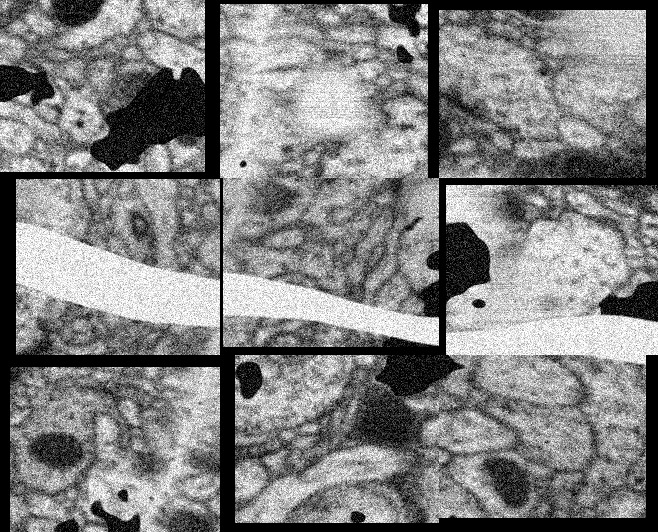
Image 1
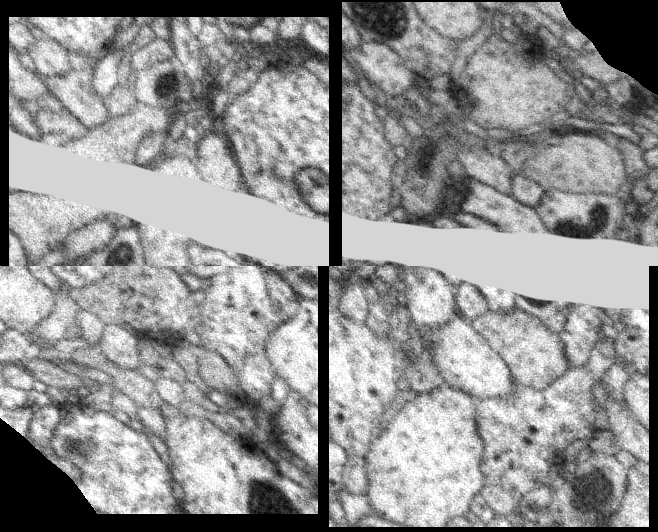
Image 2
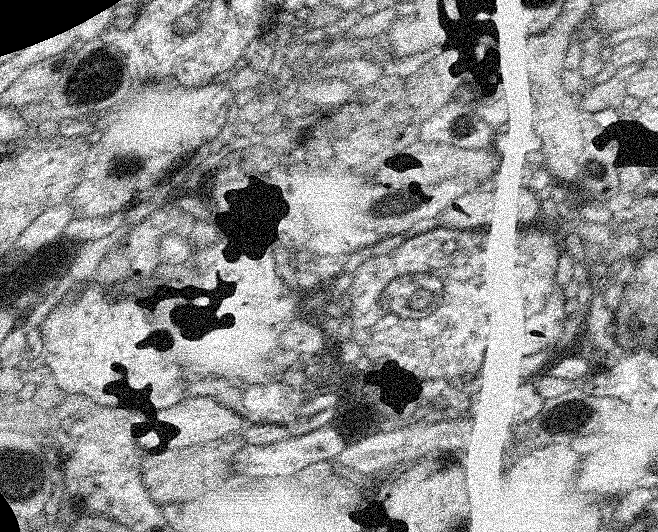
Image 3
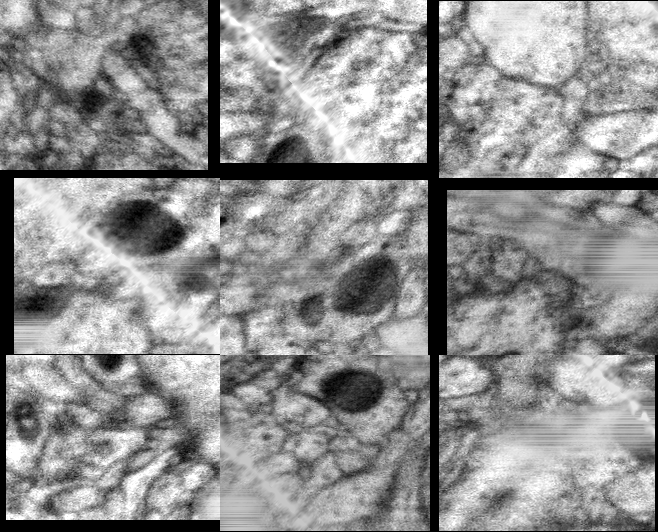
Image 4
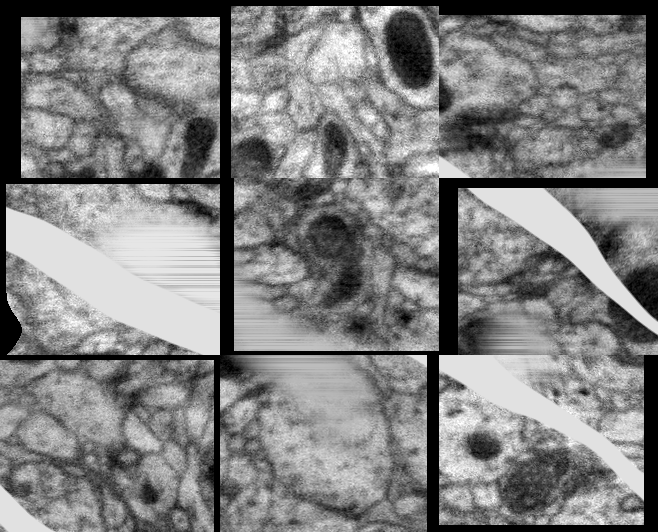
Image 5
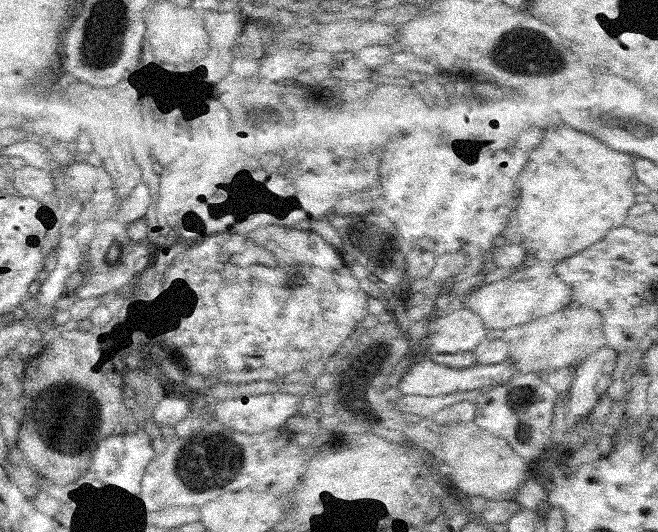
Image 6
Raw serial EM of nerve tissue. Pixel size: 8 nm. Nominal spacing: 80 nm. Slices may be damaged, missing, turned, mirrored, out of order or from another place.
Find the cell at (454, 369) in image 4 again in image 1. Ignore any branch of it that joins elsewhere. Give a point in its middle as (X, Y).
(472, 430)

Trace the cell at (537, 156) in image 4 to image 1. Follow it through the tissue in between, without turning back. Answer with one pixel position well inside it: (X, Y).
(561, 438)

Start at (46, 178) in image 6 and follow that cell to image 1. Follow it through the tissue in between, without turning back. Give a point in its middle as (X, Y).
(12, 137)

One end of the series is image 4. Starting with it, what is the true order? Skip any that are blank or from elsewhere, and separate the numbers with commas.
4, 5, 6, 2, 3, 1

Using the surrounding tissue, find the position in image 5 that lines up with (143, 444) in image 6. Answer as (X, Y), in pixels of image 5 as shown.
(561, 331)

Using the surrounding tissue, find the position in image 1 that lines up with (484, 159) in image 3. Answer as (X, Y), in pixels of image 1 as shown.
(212, 183)

